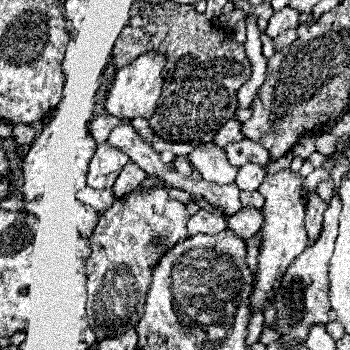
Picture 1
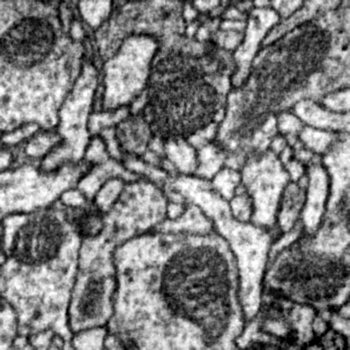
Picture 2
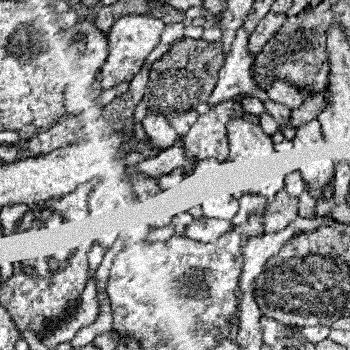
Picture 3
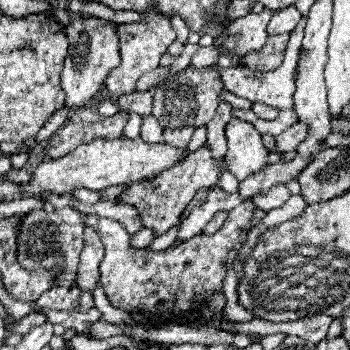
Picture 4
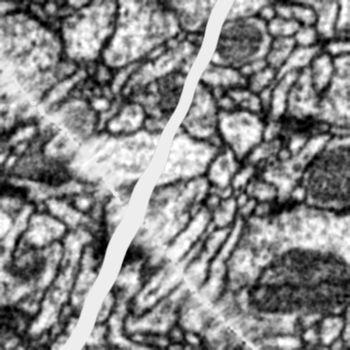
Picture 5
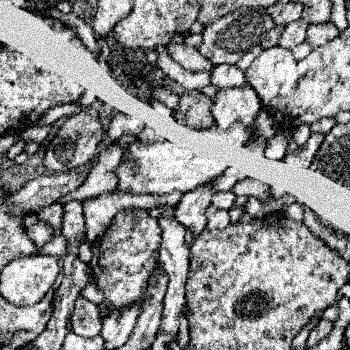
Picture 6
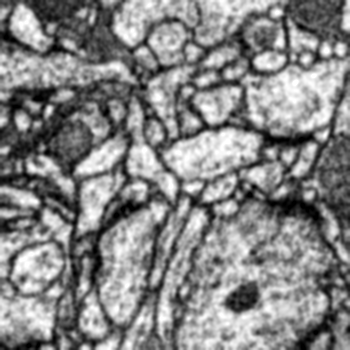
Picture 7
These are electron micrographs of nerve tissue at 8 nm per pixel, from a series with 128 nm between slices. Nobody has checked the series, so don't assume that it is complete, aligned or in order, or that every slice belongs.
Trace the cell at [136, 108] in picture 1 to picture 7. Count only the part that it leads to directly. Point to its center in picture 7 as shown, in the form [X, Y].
[151, 0]

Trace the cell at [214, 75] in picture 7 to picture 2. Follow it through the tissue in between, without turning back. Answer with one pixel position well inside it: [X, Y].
[315, 140]

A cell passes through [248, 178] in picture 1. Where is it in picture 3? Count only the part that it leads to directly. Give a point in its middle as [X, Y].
[217, 204]

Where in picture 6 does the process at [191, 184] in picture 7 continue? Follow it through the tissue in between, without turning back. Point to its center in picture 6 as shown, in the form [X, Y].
[97, 214]

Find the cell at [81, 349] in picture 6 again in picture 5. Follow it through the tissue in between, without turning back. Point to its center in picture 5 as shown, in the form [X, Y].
[159, 340]

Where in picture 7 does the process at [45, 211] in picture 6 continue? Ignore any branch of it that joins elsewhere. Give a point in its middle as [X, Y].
[3, 193]

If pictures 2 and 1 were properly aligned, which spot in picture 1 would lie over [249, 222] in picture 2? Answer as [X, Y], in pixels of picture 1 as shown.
[264, 225]

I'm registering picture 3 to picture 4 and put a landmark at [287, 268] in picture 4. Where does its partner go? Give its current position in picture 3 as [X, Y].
[289, 276]

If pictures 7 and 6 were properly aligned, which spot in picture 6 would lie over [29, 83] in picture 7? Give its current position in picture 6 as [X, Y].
[20, 96]

